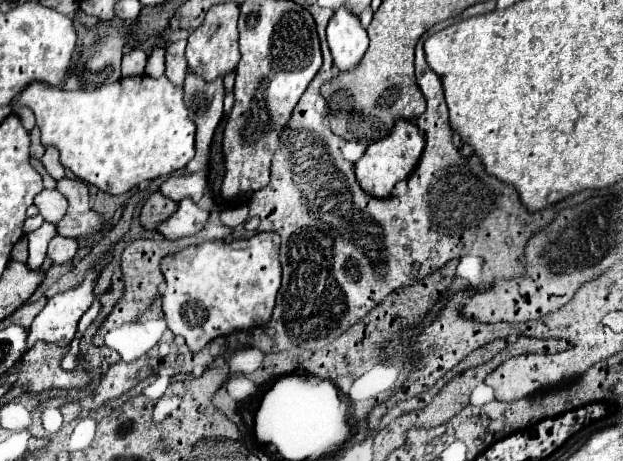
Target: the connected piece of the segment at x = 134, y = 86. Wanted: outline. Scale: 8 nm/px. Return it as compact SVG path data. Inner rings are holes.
M148 75L126 77L114 85L104 85L102 89L94 89L90 93L72 93L58 87L48 87L46 83L32 83L20 93L20 99L34 111L36 125L42 131L42 143L46 147L58 147L62 165L68 167L78 179L112 195L122 195L142 181L170 175L186 167L194 157L196 125L188 117L182 89L174 87L164 75L158 79Z

